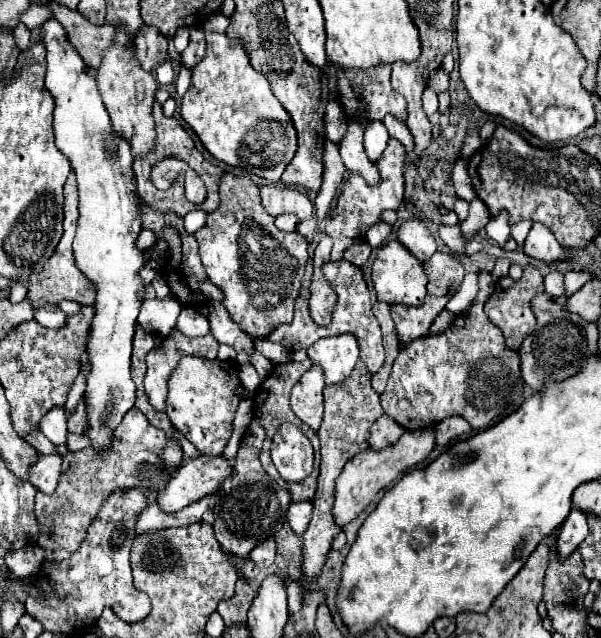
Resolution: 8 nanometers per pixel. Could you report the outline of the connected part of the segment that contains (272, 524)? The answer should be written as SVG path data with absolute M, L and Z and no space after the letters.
M252 420L240 440L240 450L234 462L234 474L222 482L216 506L212 508L216 540L224 550L230 550L236 556L246 556L258 542L272 538L282 528L290 506L290 494L284 488L278 488L278 484L274 484L266 476L258 460L264 436L264 428L256 420Z

